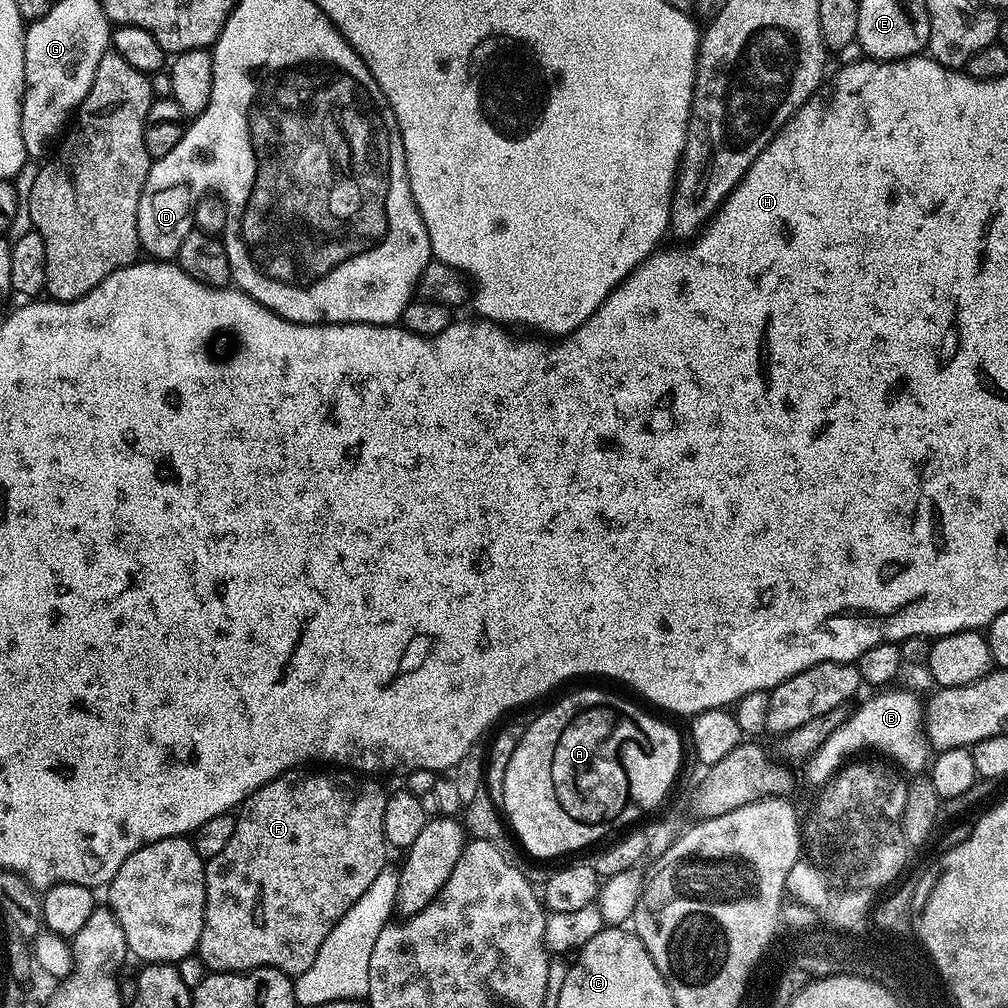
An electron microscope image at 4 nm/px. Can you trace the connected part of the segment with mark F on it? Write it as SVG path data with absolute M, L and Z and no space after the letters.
M308 770L284 772L249 794L235 813L234 838L226 842L226 850L222 850L222 854L218 854L214 859L205 863L206 906L198 949L200 961L204 964L205 969L214 972L246 972L254 968L277 968L287 976L293 978L301 976L306 970L310 970L314 958L318 958L318 950L322 942L326 942L332 927L373 891L372 883L379 878L380 871L383 870L384 863L388 860L388 852L390 853L390 845L384 840L384 827L382 826L389 793L383 792L378 785L371 784L368 781L371 779L368 778L331 780L328 776L319 776L316 772L304 771Z

